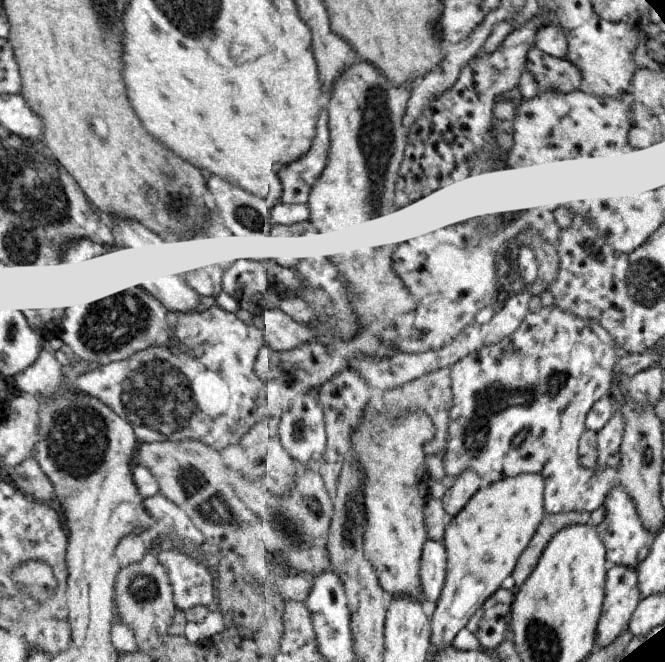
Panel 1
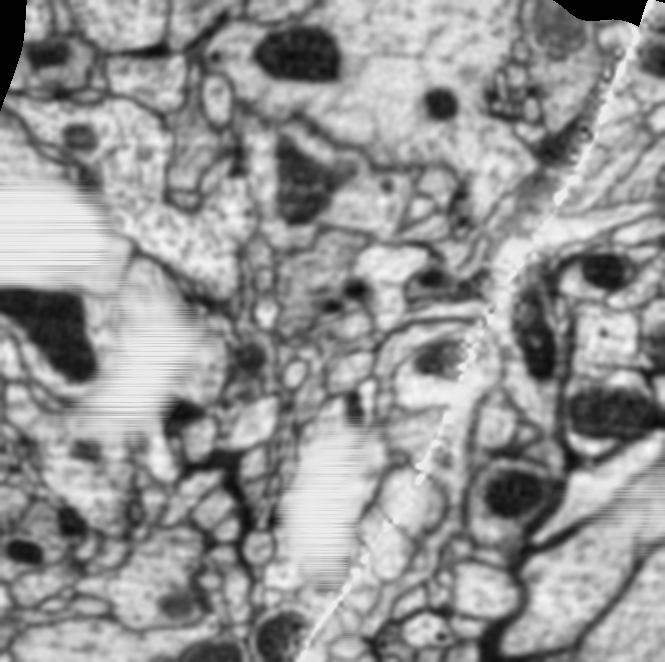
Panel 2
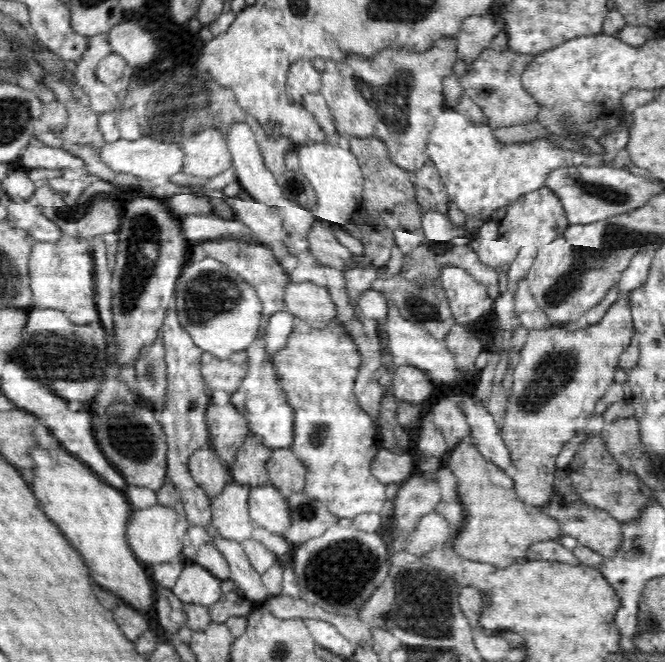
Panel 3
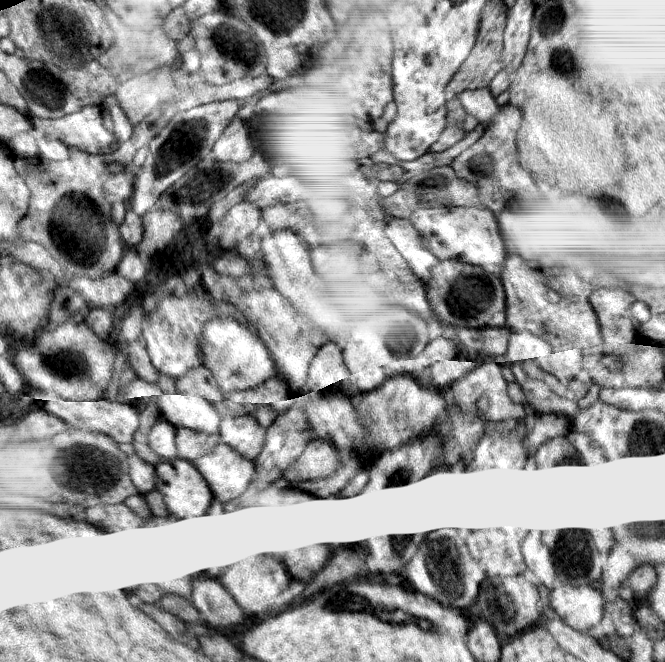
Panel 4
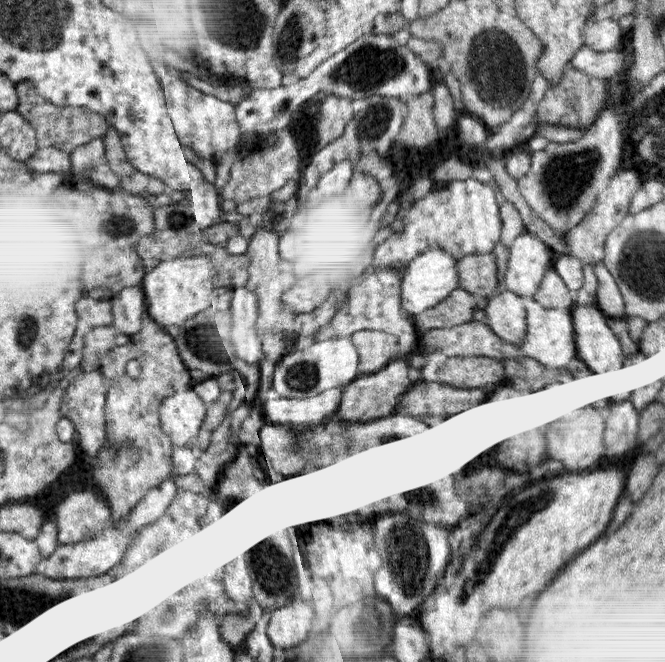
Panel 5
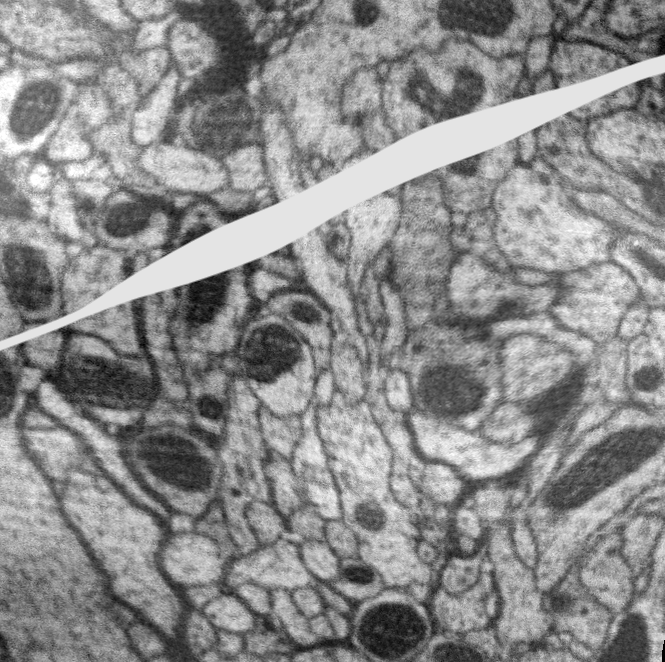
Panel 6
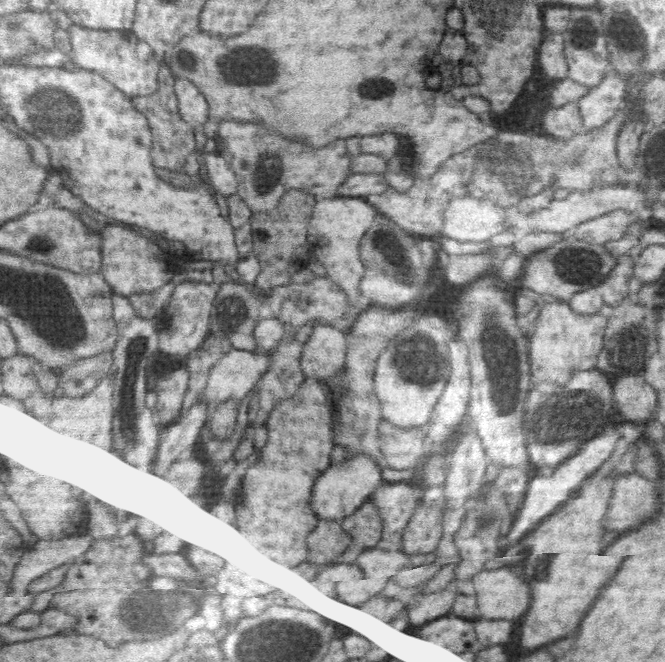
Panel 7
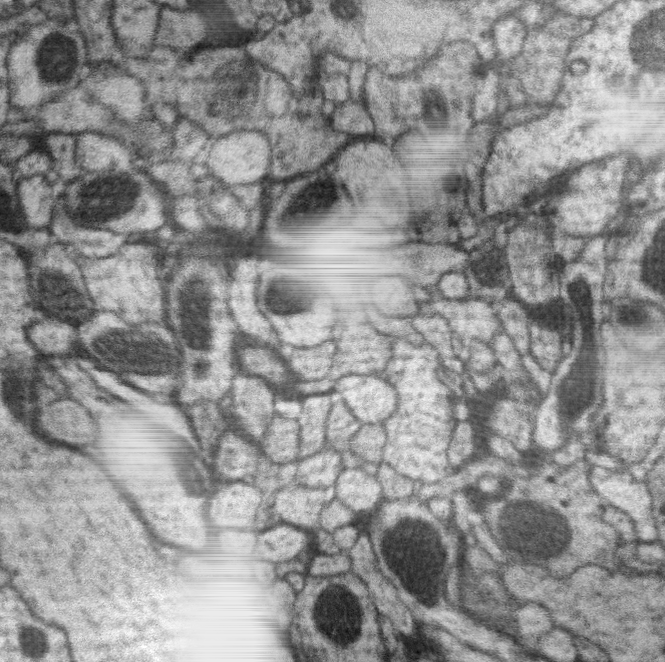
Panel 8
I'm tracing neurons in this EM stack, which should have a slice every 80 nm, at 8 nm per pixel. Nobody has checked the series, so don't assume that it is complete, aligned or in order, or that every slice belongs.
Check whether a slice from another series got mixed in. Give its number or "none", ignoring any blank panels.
1

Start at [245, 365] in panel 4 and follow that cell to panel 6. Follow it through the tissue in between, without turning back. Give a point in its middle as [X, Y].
[319, 490]

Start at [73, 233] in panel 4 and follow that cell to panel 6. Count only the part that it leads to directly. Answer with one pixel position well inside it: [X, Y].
[519, 614]

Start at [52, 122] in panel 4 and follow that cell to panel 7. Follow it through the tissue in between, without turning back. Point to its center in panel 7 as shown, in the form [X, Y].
[46, 556]

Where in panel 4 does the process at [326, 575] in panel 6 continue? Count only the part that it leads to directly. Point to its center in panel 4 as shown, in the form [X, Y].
[180, 404]

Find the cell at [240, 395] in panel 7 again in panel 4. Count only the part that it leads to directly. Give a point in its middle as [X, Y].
[295, 215]

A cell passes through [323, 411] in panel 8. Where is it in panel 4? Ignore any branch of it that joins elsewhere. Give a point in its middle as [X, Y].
[288, 435]

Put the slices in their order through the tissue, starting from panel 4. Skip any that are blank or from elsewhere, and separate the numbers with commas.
4, 5, 8, 7, 2, 3, 6

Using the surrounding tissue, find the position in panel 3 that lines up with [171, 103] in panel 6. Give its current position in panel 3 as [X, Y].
[127, 101]

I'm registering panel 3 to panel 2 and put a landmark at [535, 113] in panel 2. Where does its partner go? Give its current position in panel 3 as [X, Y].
[210, 9]

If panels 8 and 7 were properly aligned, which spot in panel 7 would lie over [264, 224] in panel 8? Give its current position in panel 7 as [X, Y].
[436, 280]

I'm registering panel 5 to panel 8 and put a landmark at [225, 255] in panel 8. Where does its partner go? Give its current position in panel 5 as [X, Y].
[268, 431]

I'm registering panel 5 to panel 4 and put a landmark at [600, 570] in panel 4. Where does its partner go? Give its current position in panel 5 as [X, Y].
[261, 605]

